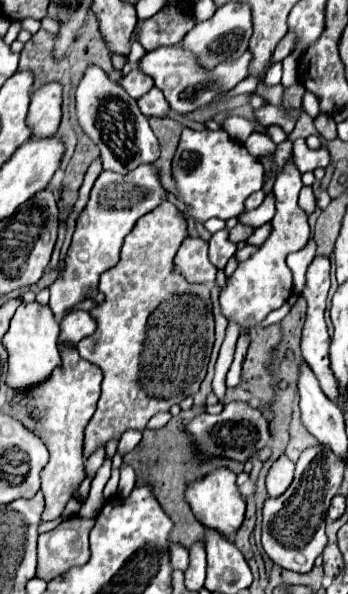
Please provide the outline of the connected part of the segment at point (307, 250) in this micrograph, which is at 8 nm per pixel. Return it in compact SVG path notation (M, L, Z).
M310 239L308 243L306 243L306 247L302 247L300 251L296 251L296 253L292 253L290 257L288 257L288 267L292 269L292 273L294 273L294 293L300 293L302 291L302 287L304 287L304 275L306 275L306 267L308 267L308 263L314 259L314 255L316 255L316 243L314 243L314 239Z

